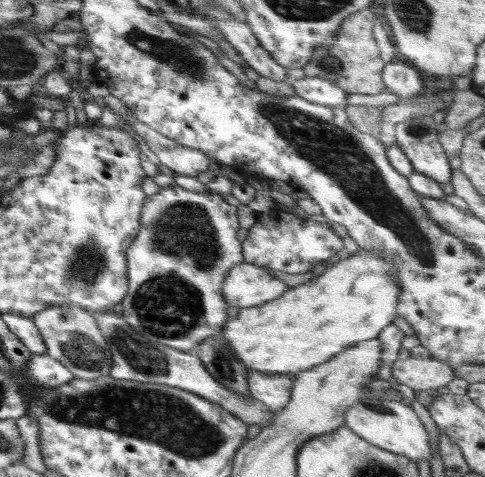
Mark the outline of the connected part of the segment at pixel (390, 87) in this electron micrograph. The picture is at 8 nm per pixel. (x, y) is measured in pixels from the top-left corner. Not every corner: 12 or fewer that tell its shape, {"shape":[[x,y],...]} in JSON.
{"shape":[[399,56],[385,64],[387,92],[402,101],[424,94],[423,74]]}

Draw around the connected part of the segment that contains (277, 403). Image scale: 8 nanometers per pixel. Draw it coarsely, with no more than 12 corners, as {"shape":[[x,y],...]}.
{"shape":[[248,369],[252,399],[276,413],[288,404],[293,381],[285,374]]}

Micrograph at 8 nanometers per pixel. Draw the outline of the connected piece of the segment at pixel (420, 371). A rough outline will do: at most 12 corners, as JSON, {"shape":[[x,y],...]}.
{"shape":[[436,357],[392,364],[392,376],[414,391],[436,390],[456,378]]}

